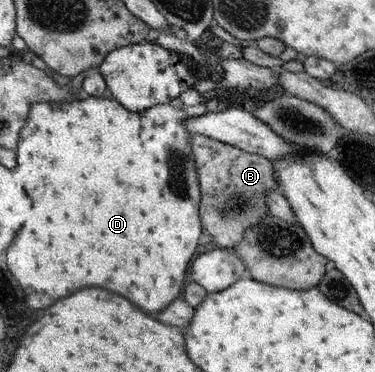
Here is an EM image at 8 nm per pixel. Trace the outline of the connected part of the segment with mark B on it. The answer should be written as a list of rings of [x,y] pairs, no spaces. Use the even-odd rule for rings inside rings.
[[[202,134],[191,135],[191,150],[200,177],[202,227],[220,248],[234,249],[246,230],[254,229],[270,214],[265,195],[278,189],[273,163]]]

